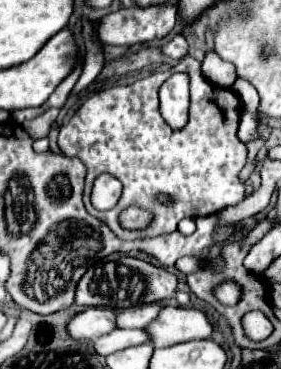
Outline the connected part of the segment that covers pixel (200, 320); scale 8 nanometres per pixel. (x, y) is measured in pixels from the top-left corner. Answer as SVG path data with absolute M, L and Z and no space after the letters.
M167 305L161 315L145 327L151 333L155 347L169 347L193 339L209 339L213 333L211 319L199 309L183 309Z

